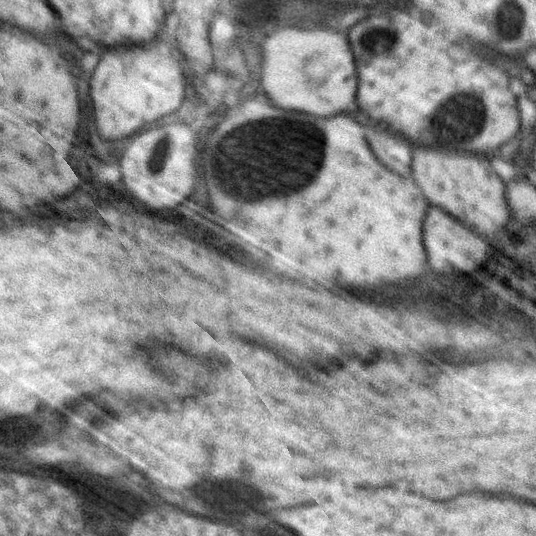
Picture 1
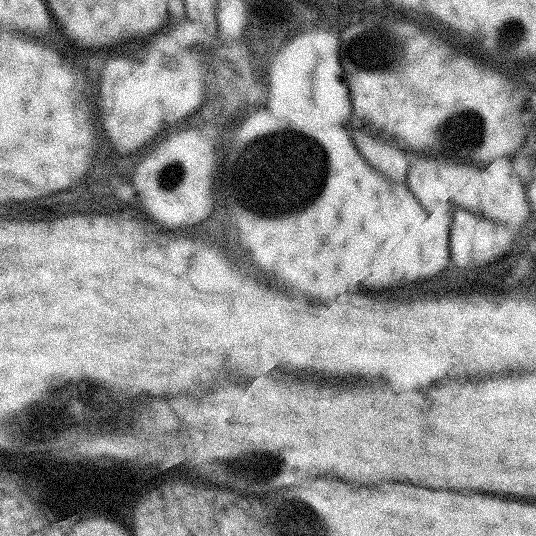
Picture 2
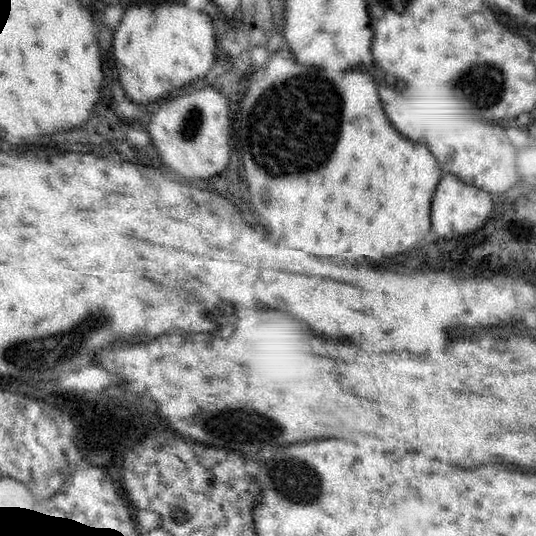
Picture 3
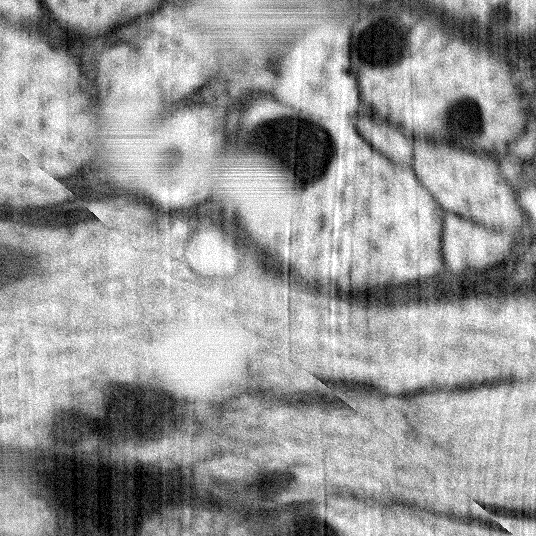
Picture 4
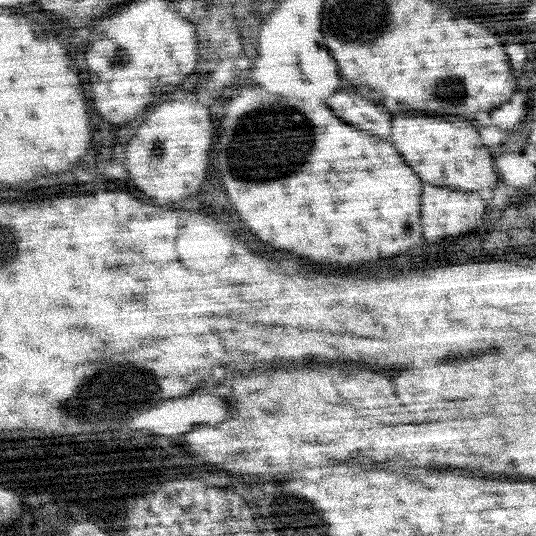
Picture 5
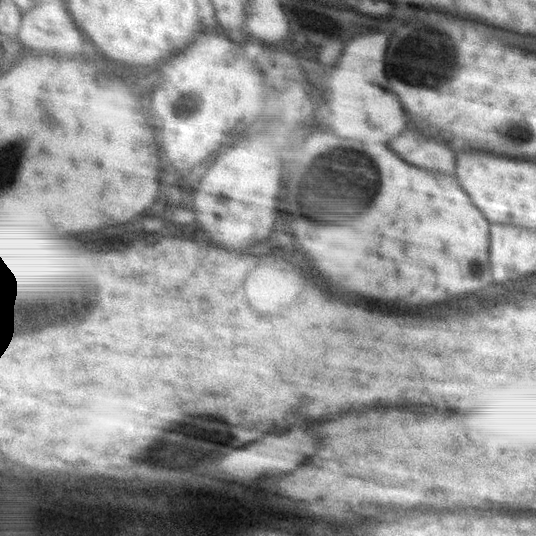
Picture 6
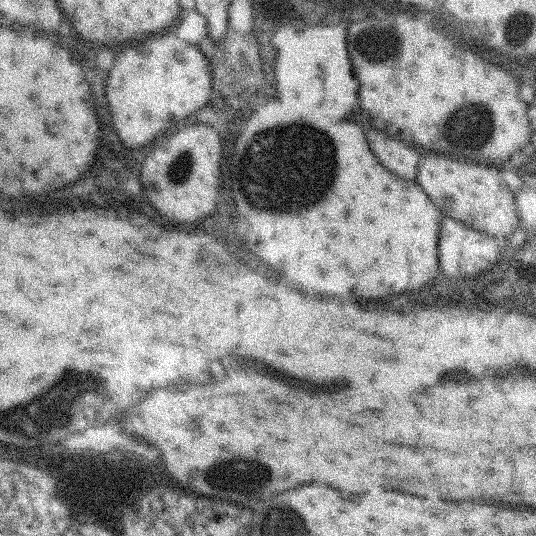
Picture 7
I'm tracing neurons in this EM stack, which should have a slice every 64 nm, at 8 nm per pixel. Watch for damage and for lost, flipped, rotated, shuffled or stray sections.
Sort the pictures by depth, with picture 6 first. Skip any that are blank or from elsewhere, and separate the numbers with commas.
6, 5, 4, 2, 7, 3, 1

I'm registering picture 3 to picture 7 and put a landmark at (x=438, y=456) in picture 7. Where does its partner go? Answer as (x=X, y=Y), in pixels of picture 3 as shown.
(x=450, y=419)

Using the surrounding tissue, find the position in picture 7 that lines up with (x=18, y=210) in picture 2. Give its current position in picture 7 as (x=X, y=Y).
(x=28, y=203)

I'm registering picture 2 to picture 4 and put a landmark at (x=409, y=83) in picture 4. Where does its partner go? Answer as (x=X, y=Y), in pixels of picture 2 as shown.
(x=409, y=92)

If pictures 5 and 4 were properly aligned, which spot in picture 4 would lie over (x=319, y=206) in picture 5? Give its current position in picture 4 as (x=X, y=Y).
(x=332, y=218)

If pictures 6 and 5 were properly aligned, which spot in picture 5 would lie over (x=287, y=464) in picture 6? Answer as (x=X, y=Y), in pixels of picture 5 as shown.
(x=214, y=418)

